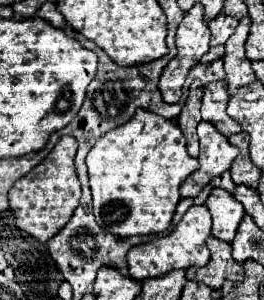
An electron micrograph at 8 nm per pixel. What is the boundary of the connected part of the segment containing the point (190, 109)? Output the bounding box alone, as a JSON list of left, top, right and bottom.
[177,80,203,158]

